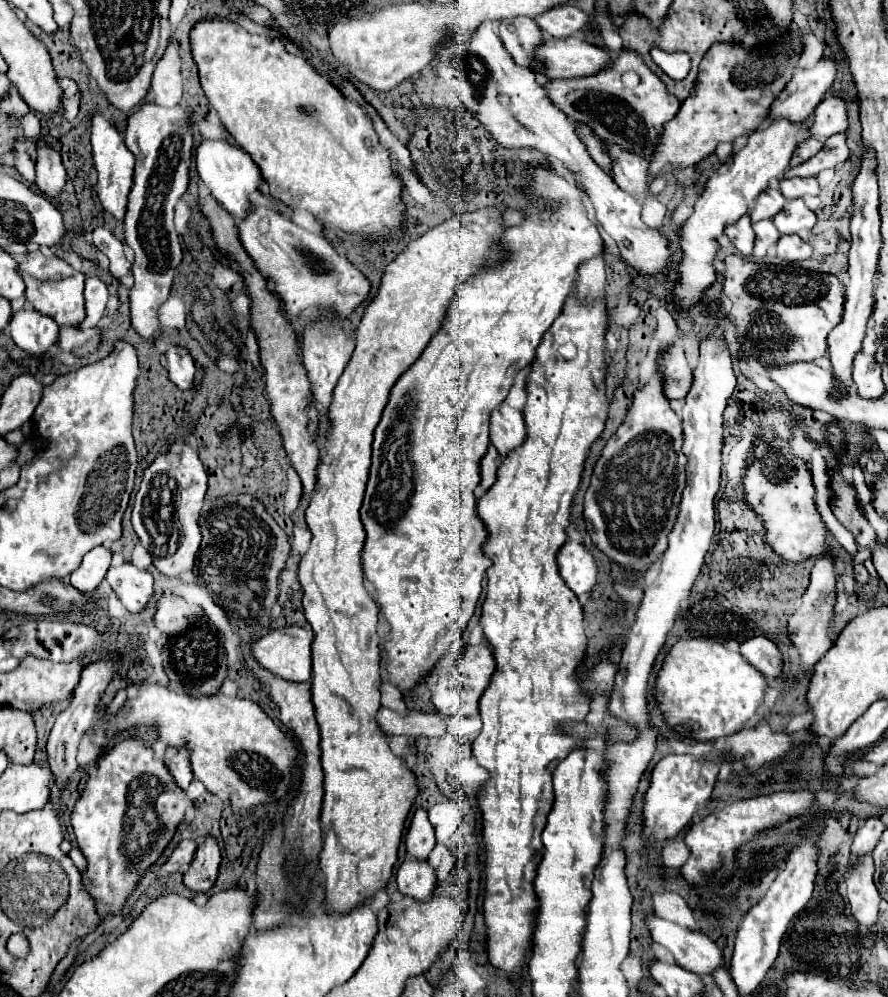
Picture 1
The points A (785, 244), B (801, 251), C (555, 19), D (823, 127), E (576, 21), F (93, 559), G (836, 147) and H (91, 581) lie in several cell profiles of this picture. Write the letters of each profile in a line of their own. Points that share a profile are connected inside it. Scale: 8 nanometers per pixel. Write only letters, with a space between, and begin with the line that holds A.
A B
C E
D
F H
G

